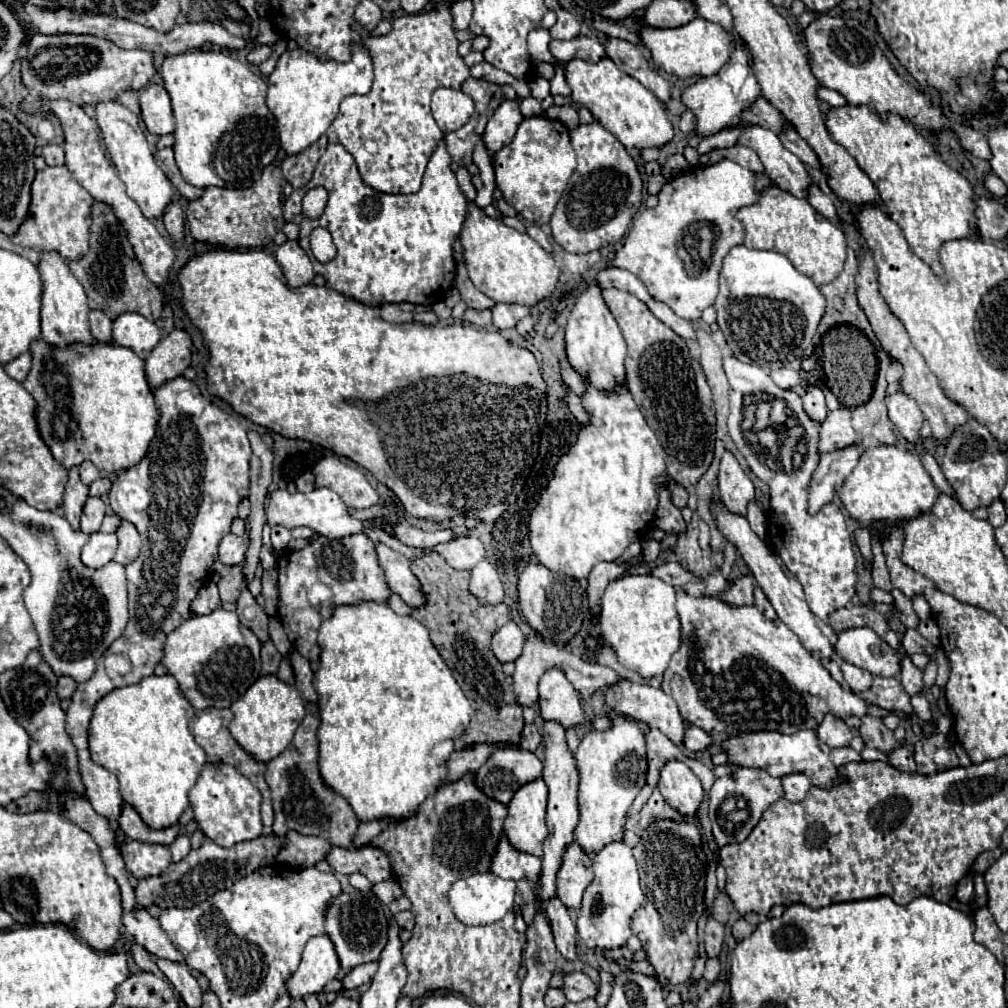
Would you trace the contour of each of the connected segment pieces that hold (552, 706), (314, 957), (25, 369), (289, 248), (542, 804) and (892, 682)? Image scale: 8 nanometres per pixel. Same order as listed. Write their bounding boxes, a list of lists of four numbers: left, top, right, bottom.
[[539,669,587,729],[287,935,339,999],[3,353,31,381],[275,241,315,287],[505,777,547,857],[859,677,913,717]]

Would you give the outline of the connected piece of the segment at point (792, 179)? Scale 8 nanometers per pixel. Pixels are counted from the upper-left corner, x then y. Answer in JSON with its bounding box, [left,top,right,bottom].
[739,125,811,197]

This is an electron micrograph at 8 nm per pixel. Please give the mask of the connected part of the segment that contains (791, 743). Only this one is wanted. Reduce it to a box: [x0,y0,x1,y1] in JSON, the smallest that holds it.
[723,731,847,789]

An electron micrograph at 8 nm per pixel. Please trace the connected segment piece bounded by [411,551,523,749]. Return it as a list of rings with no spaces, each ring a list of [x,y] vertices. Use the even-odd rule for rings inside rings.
[[[435,551],[425,553],[419,559],[413,559],[411,571],[419,579],[421,593],[425,597],[425,605],[413,609],[411,615],[419,619],[423,625],[427,625],[433,645],[447,661],[465,697],[473,701],[477,715],[483,719],[483,721],[475,721],[477,725],[471,725],[469,733],[457,739],[455,749],[471,747],[477,743],[487,743],[487,745],[509,743],[511,747],[519,747],[521,729],[523,729],[521,707],[515,701],[511,677],[501,671],[501,663],[497,661],[497,657],[489,647],[495,629],[503,627],[509,621],[507,605],[503,603],[489,605],[489,607],[479,605],[477,599],[467,591],[469,571],[455,571]]]

